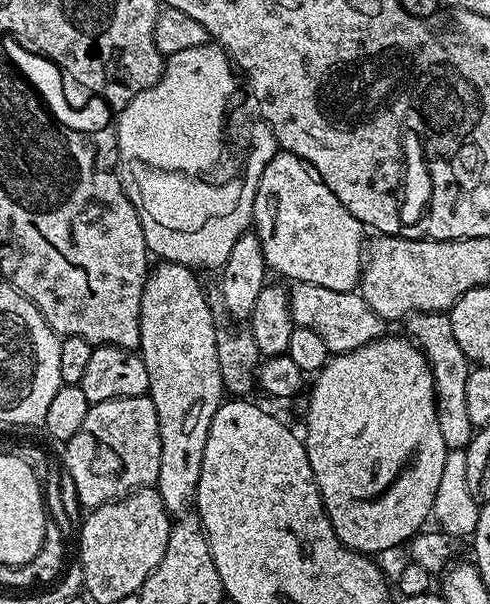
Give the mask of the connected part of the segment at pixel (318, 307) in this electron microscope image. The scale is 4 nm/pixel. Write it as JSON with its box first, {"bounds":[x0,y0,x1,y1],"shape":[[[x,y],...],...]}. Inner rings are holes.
{"bounds":[289,282,387,355],"shape":[[[299,282],[289,287],[290,314],[295,326],[312,328],[328,344],[331,355],[347,354],[387,333],[383,318],[362,299],[358,292],[332,292],[332,288],[320,288],[320,284]]]}

